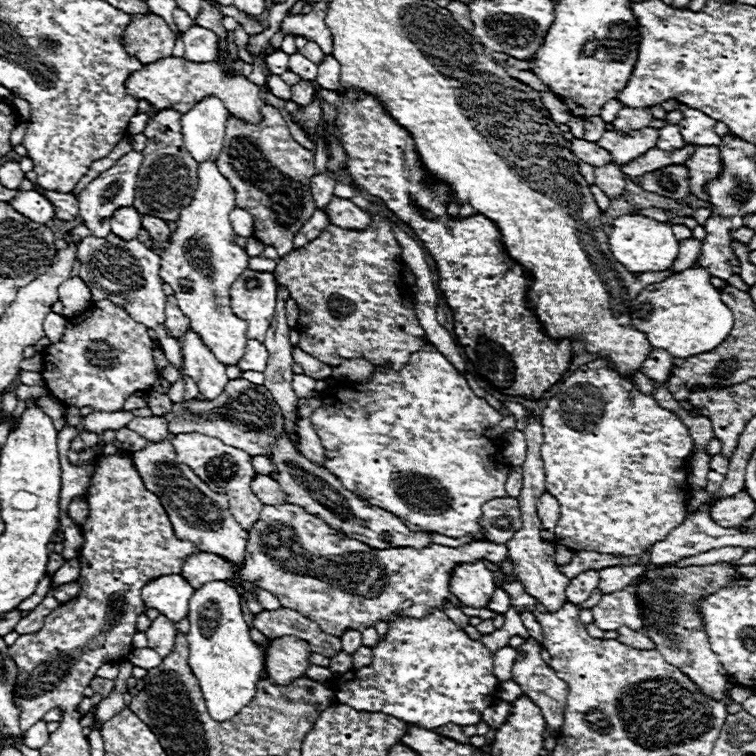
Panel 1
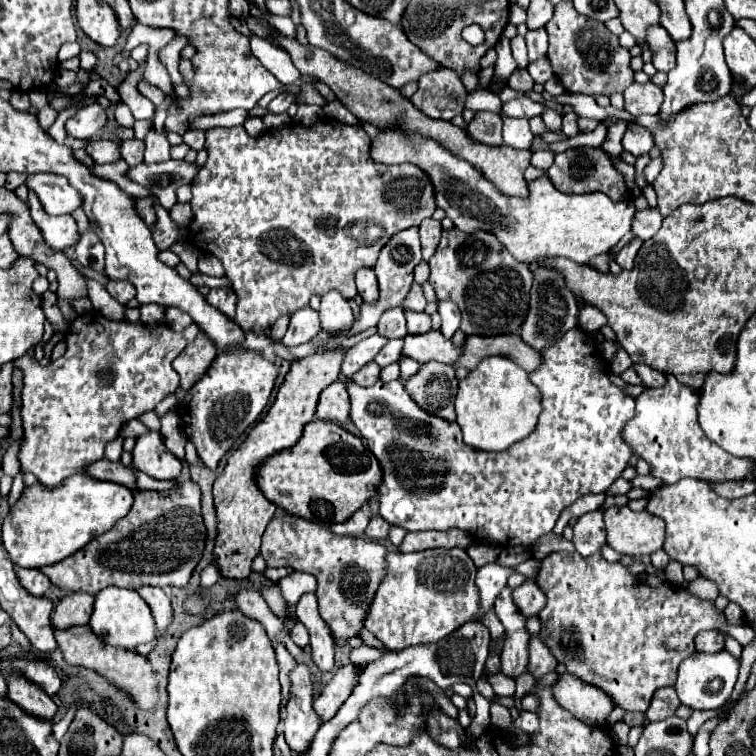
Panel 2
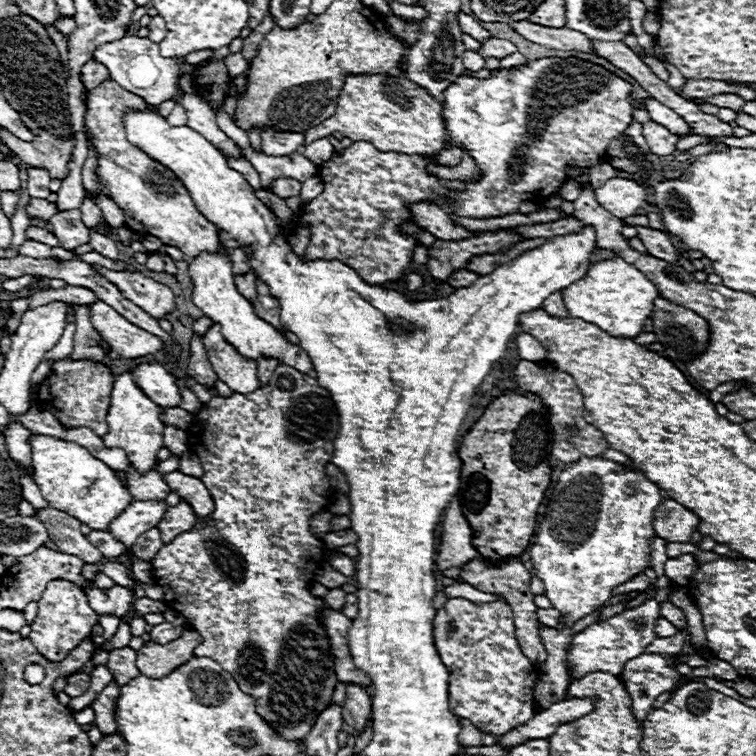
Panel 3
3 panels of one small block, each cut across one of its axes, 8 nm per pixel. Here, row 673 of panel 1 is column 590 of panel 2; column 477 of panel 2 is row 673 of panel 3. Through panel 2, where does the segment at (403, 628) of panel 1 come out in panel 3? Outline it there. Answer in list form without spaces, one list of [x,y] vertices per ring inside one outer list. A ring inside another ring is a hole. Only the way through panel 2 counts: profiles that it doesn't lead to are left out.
[[[466,598],[446,600],[434,616],[434,646],[448,668],[450,712],[470,720],[478,730],[500,736],[536,714],[532,696],[538,668],[522,654],[514,636],[514,614],[502,600],[474,604]]]

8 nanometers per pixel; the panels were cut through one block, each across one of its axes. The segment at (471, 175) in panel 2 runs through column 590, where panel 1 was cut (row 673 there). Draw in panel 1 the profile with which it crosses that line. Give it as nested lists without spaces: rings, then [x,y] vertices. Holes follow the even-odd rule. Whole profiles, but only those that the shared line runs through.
[[[224,580],[206,582],[190,598],[188,622],[188,666],[198,678],[208,714],[218,722],[230,720],[250,704],[256,694],[256,682],[260,680],[258,674],[264,670],[264,654],[250,638],[250,628],[244,622],[242,614],[240,594]]]

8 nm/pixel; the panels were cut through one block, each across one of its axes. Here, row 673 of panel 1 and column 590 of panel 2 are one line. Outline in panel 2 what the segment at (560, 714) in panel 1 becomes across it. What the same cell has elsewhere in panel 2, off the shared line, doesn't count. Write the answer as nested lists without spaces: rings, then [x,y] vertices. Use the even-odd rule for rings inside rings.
[[[602,510],[588,512],[578,518],[574,524],[574,546],[582,556],[592,556],[600,552],[600,546],[606,542],[606,530],[602,522]]]

